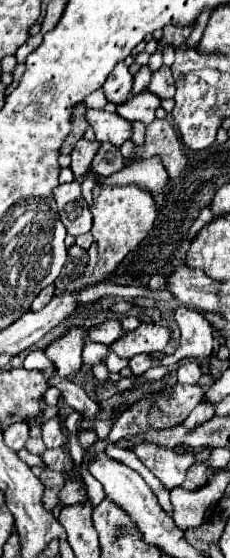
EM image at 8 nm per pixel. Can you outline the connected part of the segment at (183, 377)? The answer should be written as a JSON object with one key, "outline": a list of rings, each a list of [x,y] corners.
{"outline":[[[185,361],[185,363],[179,367],[179,371],[177,371],[177,381],[179,381],[179,383],[195,385],[195,383],[199,381],[199,377],[201,377],[201,367],[199,367],[199,363],[195,363],[195,361]]]}

